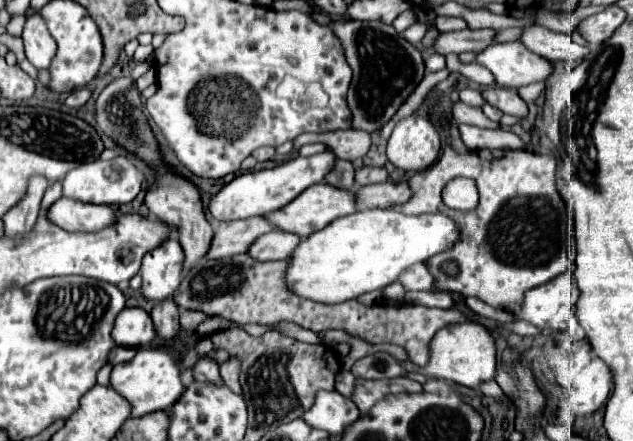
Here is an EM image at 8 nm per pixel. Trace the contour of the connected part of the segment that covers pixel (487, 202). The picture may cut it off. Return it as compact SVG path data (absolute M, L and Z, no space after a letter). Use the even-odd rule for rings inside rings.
M446 146L442 156L430 168L416 172L412 178L408 178L412 196L408 202L396 206L394 210L404 212L404 214L442 212L454 220L454 224L458 226L462 234L466 234L450 250L426 260L426 266L434 278L436 290L458 292L462 296L474 296L494 308L502 308L506 312L518 314L522 308L524 294L530 288L546 284L558 274L566 272L570 266L570 260L566 254L570 216L568 216L566 202L556 190L554 172L556 172L556 158L550 154L542 156L528 150L472 150L468 154L456 154L450 146ZM454 178L472 178L476 182L480 202L474 212L454 212L442 202L442 190ZM446 260L456 260L460 264L460 274L456 278L448 278L446 274L440 272L440 264Z

